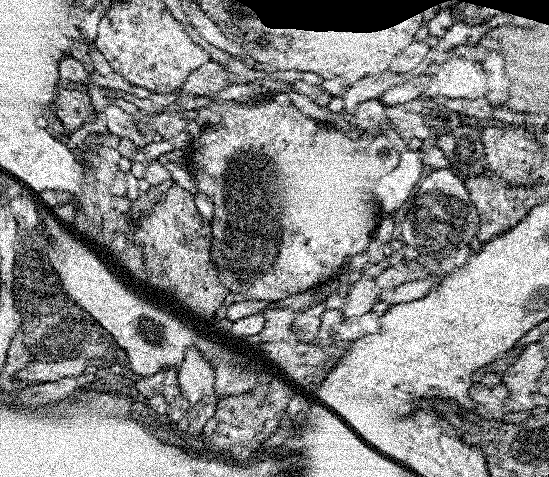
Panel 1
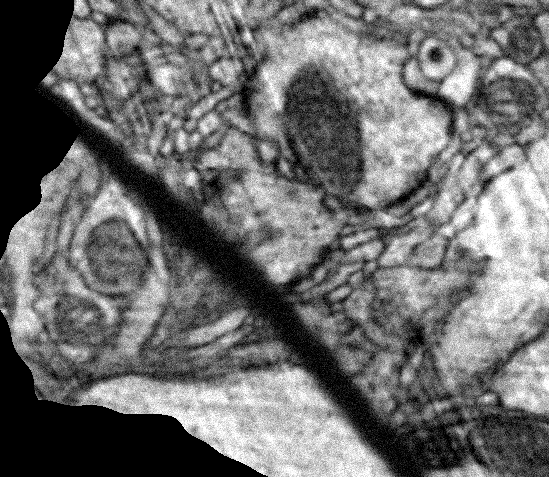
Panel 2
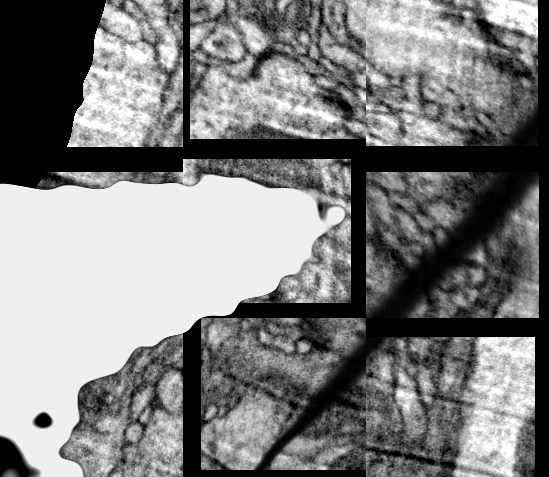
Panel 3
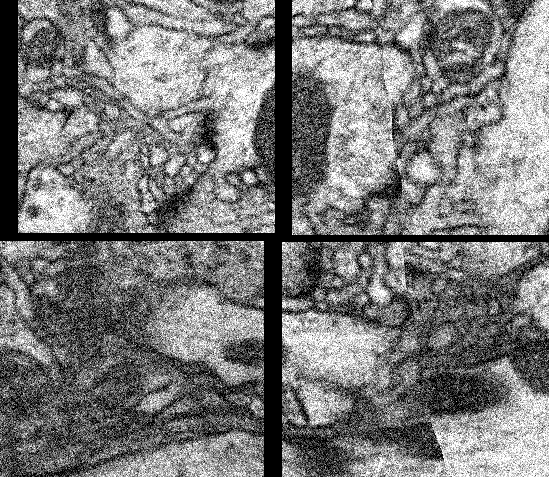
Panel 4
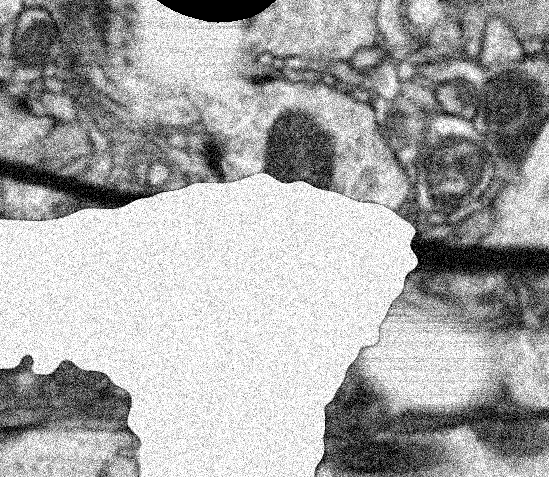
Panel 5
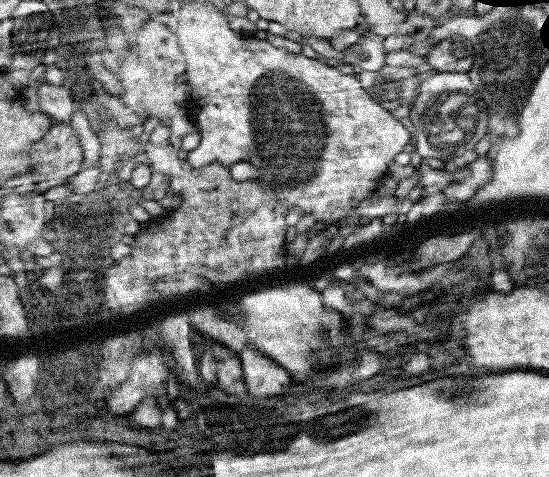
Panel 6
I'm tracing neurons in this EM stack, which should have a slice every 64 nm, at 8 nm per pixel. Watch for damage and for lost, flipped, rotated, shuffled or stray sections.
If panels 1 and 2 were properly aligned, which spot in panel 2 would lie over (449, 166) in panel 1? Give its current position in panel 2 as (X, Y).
(508, 55)

